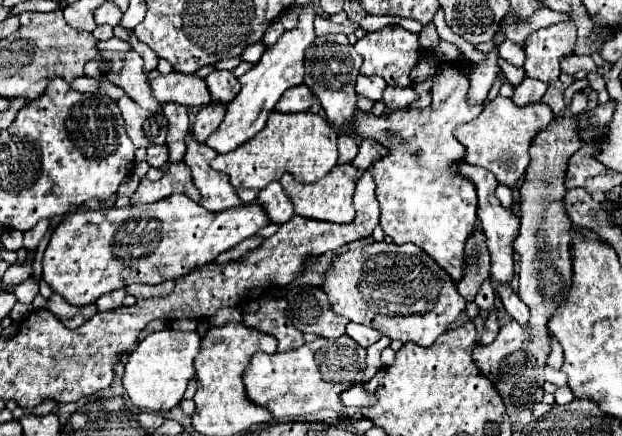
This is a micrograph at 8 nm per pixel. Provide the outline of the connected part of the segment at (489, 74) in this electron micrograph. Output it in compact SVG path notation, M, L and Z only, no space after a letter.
M498 30L498 34L494 36L494 50L486 54L484 62L476 64L476 70L472 72L470 76L470 82L472 82L472 88L470 88L470 102L472 104L478 104L478 102L484 102L484 98L488 96L488 90L492 88L494 80L496 80L496 74L500 70L498 66L498 46L506 40L506 34L504 30Z

